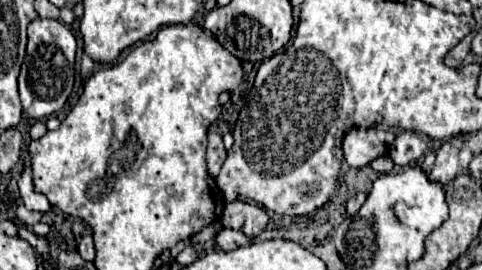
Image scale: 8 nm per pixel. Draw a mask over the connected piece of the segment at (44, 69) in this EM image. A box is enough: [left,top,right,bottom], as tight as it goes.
[18,18,76,120]

